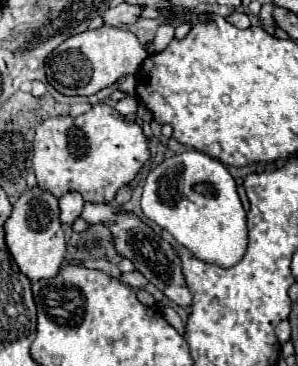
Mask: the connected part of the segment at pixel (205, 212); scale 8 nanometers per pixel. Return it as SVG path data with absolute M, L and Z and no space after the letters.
M200 151L170 157L150 171L142 193L142 211L206 263L232 267L246 251L246 211L236 193L236 183L220 161Z

